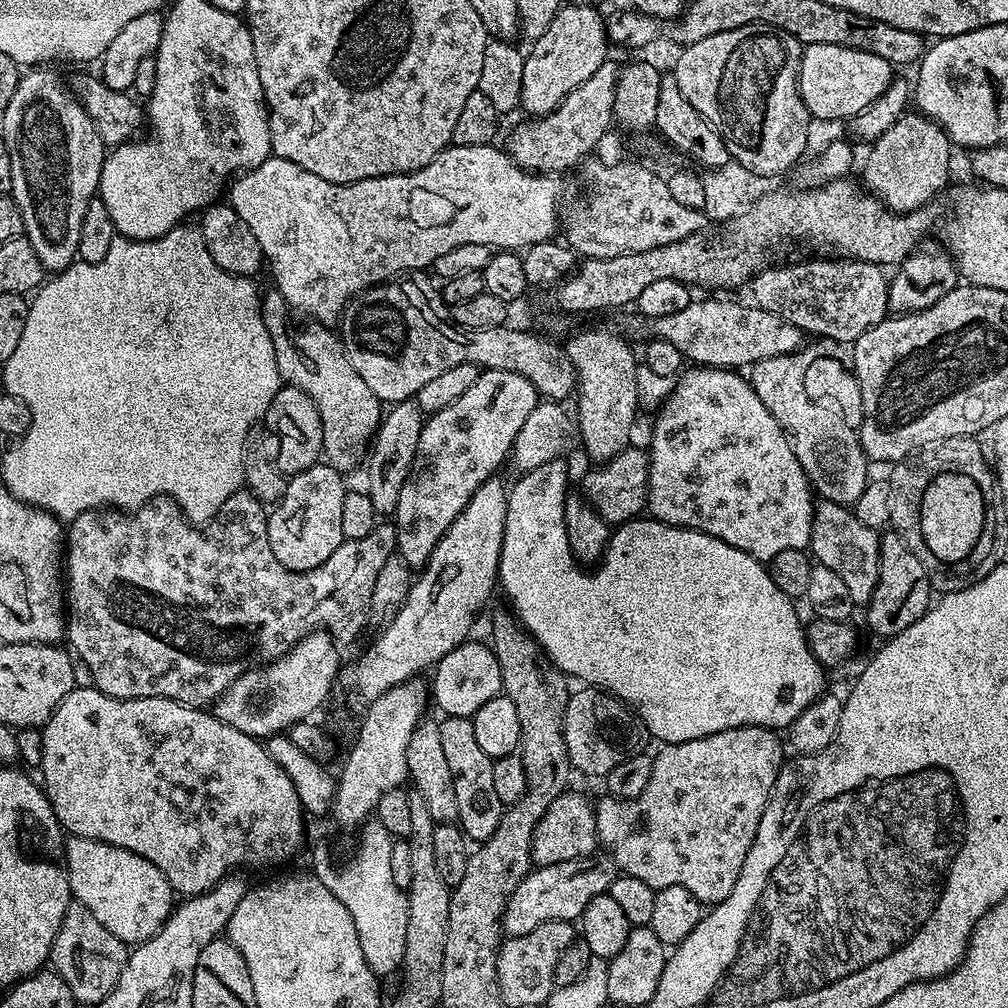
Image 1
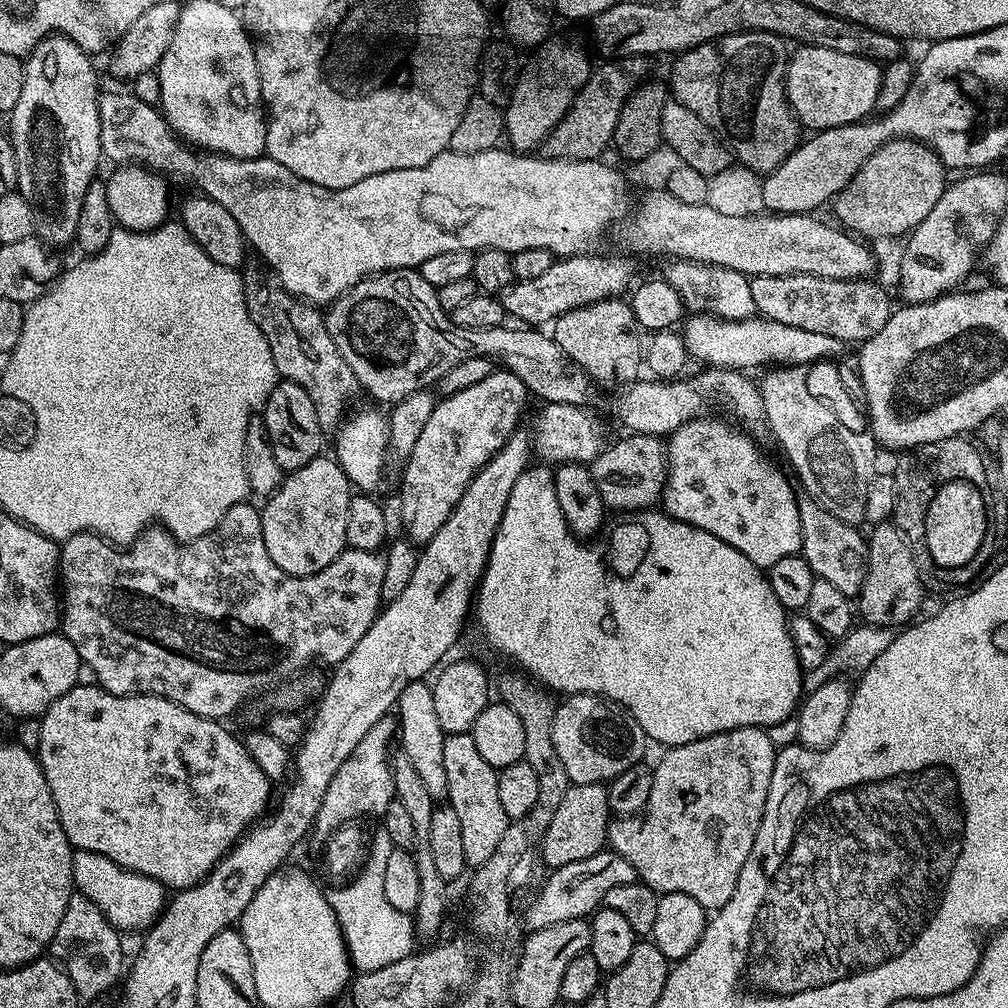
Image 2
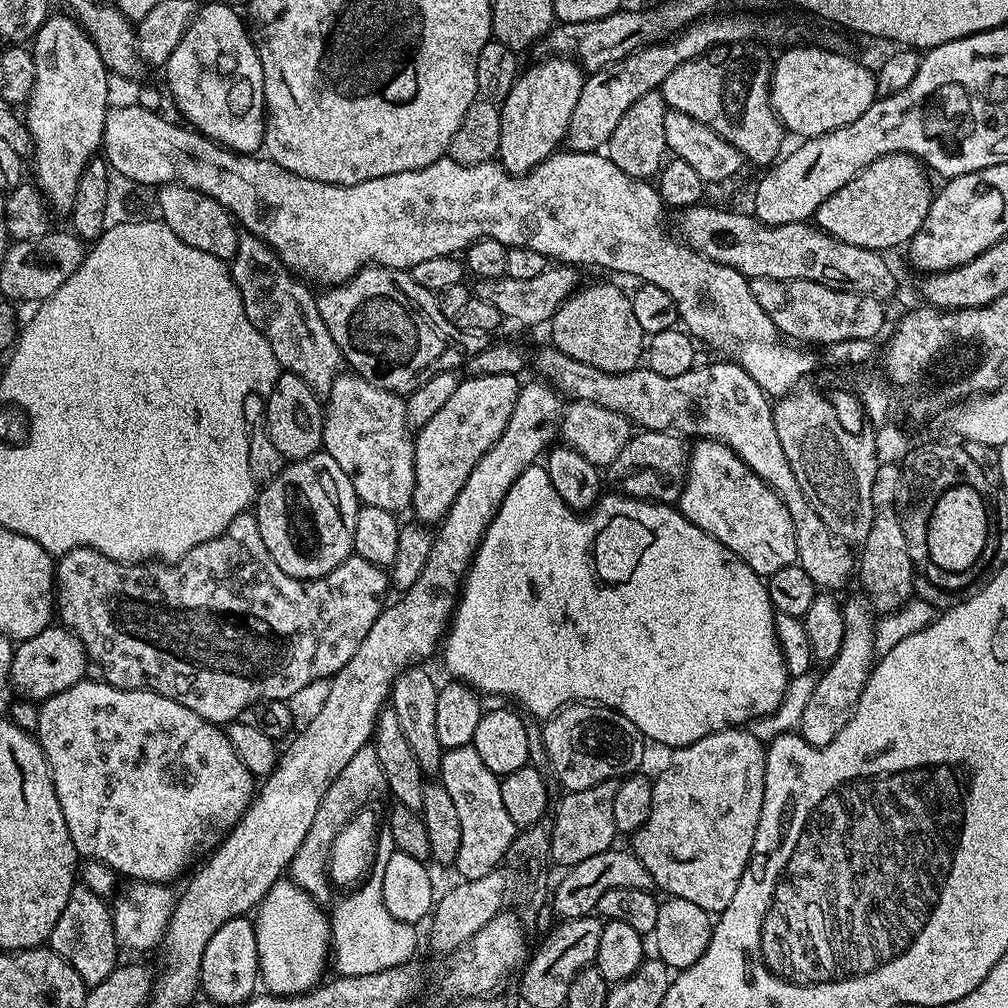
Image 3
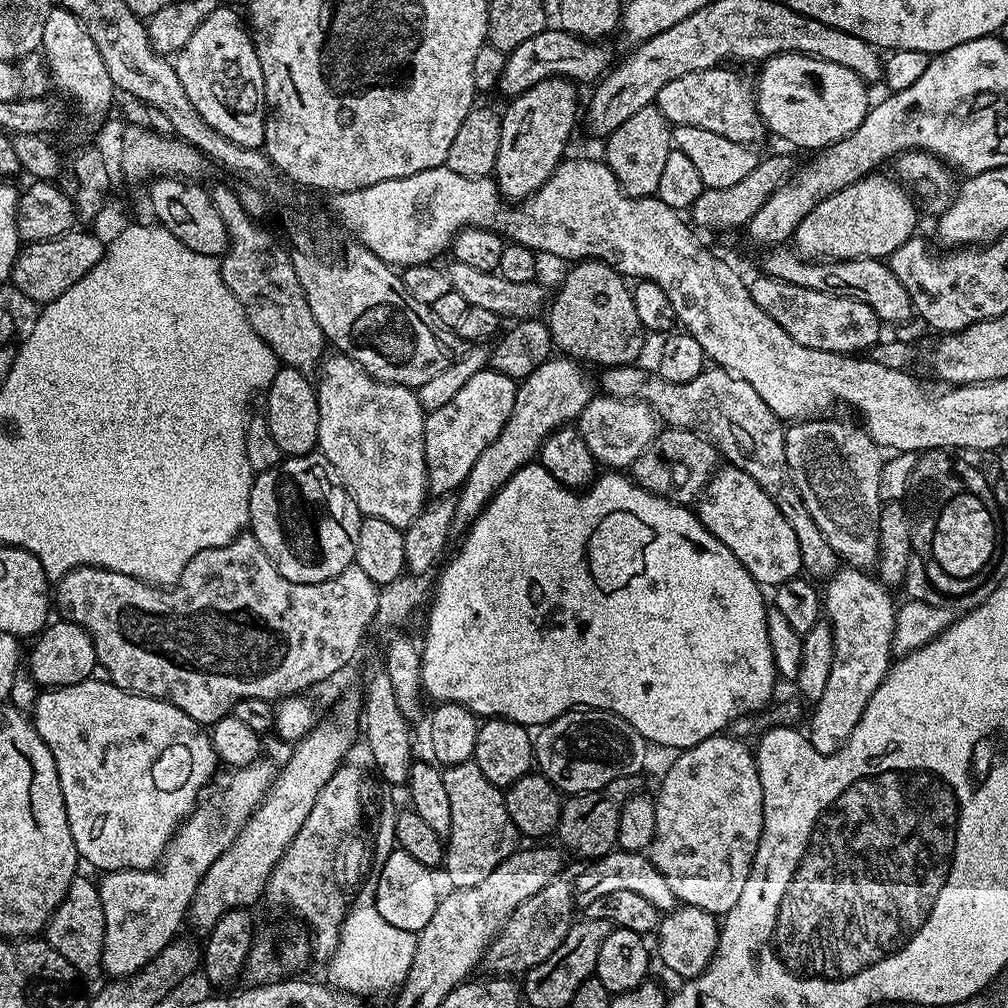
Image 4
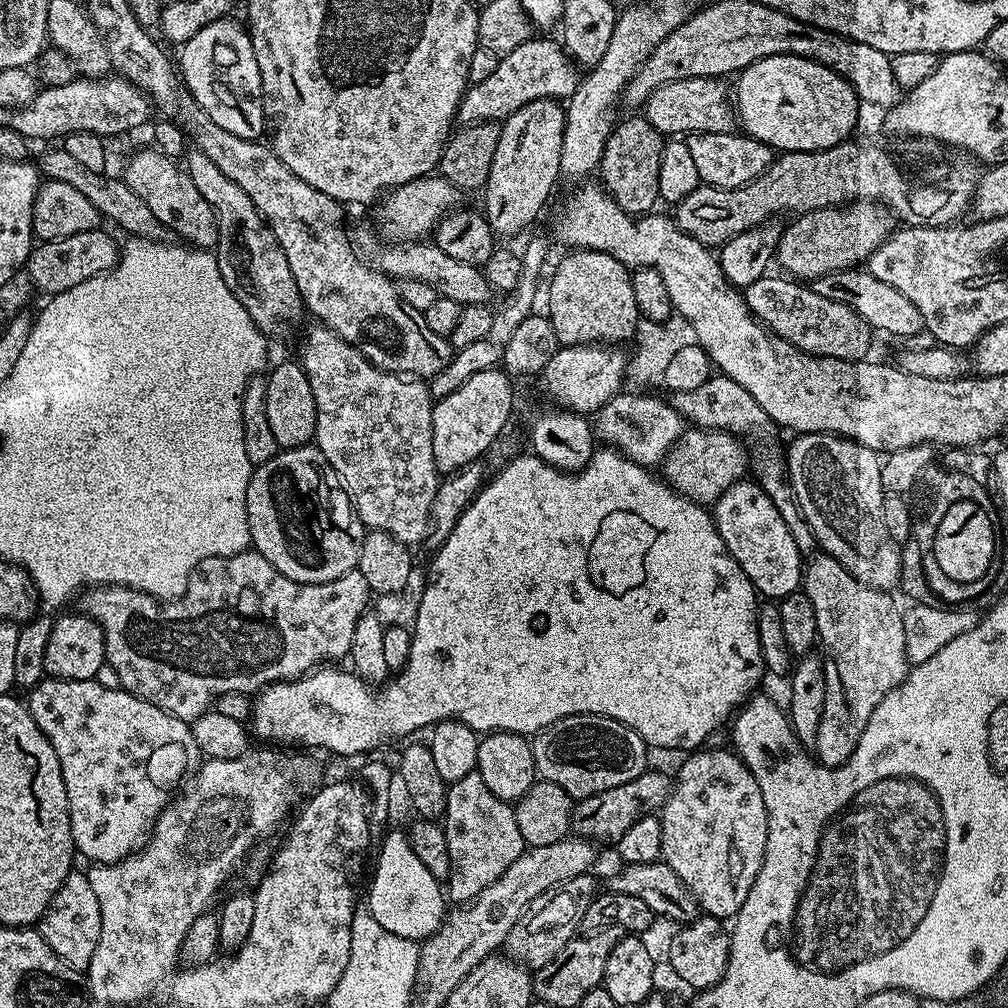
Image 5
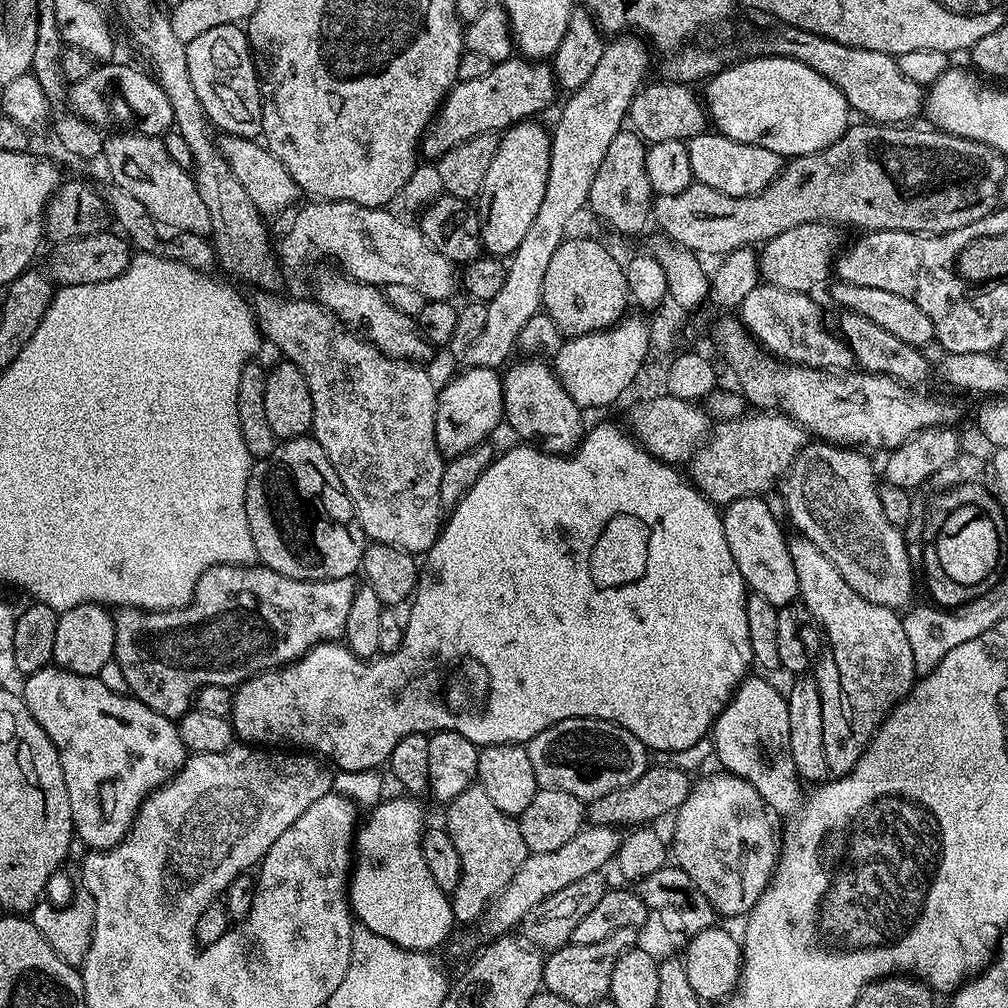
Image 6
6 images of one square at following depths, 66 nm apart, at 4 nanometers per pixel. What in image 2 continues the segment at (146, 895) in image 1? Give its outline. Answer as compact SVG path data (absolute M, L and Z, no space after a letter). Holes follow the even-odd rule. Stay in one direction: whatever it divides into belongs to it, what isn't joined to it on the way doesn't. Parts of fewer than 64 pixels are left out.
M93 852L72 853L72 883L75 891L81 896L90 898L98 910L121 933L147 930L156 923L157 916L164 911L166 889L154 878L132 872L128 868L118 866L110 858Z

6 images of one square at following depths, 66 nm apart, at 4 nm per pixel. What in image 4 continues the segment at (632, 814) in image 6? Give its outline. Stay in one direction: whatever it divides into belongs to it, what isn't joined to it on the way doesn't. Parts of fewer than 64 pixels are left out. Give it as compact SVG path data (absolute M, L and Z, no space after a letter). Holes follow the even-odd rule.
M623 776L614 778L614 782L593 792L569 795L560 805L558 837L560 836L561 842L559 843L569 853L572 851L574 855L581 856L584 862L598 860L601 856L613 851L617 847L620 811L631 796L641 791L640 782L642 782L640 776Z

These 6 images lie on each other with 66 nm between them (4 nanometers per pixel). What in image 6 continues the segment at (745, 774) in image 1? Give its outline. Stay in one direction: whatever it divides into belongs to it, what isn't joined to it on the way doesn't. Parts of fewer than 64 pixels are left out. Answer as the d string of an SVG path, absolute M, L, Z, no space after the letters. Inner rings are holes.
M716 770L713 776L704 776L701 780L697 779L693 783L692 789L688 792L688 797L682 802L682 806L676 809L674 819L676 819L676 825L672 828L672 840L670 836L670 852L674 857L675 867L683 870L690 878L690 882L694 882L694 886L698 886L698 890L702 890L702 894L706 894L706 902L710 902L712 909L721 917L740 915L740 917L743 917L751 912L752 907L756 905L758 898L762 894L762 890L768 885L772 872L776 869L776 858L778 855L778 832L777 829L776 832L772 829L773 817L770 815L764 799L758 794L755 786L748 780L736 776L733 772Z

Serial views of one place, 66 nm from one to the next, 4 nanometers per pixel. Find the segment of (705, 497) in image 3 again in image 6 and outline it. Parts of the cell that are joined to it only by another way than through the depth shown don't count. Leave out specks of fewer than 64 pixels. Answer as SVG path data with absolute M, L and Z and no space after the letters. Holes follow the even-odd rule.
M747 496L730 502L723 509L724 529L726 530L726 546L730 546L730 554L734 554L734 562L738 562L738 570L742 570L744 583L755 595L766 598L777 610L783 604L793 603L799 597L798 574L794 574L794 562L788 549L789 537L784 536L772 508L767 499L759 496Z

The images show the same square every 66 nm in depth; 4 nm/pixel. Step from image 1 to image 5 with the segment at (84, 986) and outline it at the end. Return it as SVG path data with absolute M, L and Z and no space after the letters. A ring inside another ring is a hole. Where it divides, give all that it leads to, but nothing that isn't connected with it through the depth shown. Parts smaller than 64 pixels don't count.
M73 870L68 873L66 882L62 882L50 906L46 906L44 915L40 917L38 931L46 946L50 946L62 962L70 965L75 972L87 973L98 938L102 938L102 906L98 906L98 894L94 894L94 886L90 886L87 871Z

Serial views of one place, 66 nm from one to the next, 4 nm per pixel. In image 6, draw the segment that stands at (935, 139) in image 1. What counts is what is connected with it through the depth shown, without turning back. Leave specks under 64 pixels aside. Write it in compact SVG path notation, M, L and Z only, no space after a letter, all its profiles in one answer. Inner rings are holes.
M810 222L794 226L794 230L782 230L759 249L760 273L767 283L791 292L815 293L815 288L834 272L834 257L841 251L841 229L834 224Z

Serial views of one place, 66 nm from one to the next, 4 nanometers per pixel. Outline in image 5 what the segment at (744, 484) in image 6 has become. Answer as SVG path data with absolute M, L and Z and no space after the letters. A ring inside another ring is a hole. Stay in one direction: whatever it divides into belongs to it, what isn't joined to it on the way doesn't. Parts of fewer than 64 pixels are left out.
M692 426L681 434L676 445L664 455L663 468L663 479L674 492L686 497L688 500L693 500L695 504L712 506L715 505L718 497L726 494L726 490L730 490L730 486L734 486L749 475L750 452L746 447L745 441L741 437L732 435L731 432L721 432L719 428L698 428Z

